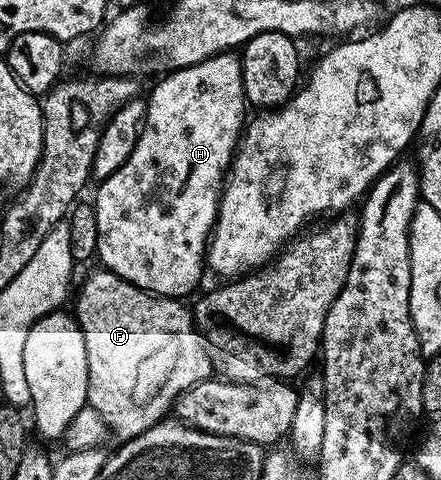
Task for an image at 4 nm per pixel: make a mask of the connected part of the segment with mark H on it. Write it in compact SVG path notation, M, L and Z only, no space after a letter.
M222 53L212 55L207 61L196 63L190 67L179 67L170 70L168 74L153 87L153 92L147 95L145 109L146 124L141 128L141 136L137 138L135 149L131 157L118 171L111 173L111 177L100 180L97 191L97 255L102 259L104 270L114 271L120 279L135 285L139 289L148 291L150 295L159 295L166 299L177 299L189 295L197 287L201 274L207 271L207 252L209 241L213 234L213 226L217 223L217 210L221 204L221 190L225 187L225 180L229 168L233 166L233 156L241 141L243 128L247 122L247 100L243 89L243 73L241 61L236 54Z

